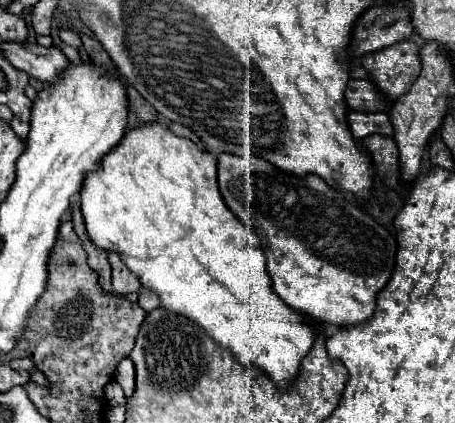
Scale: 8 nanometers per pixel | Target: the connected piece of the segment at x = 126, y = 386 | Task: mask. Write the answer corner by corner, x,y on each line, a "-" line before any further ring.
122,359
116,369
116,383
124,389
124,395
130,397
134,393
134,365
132,359

